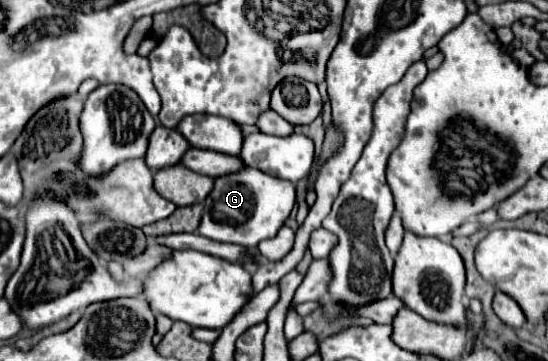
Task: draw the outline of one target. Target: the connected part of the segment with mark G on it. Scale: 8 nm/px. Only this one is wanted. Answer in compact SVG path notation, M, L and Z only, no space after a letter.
M244 166L240 172L232 172L214 180L214 188L204 200L204 214L198 234L218 242L256 248L258 242L278 234L294 208L294 198L296 194L292 182Z

